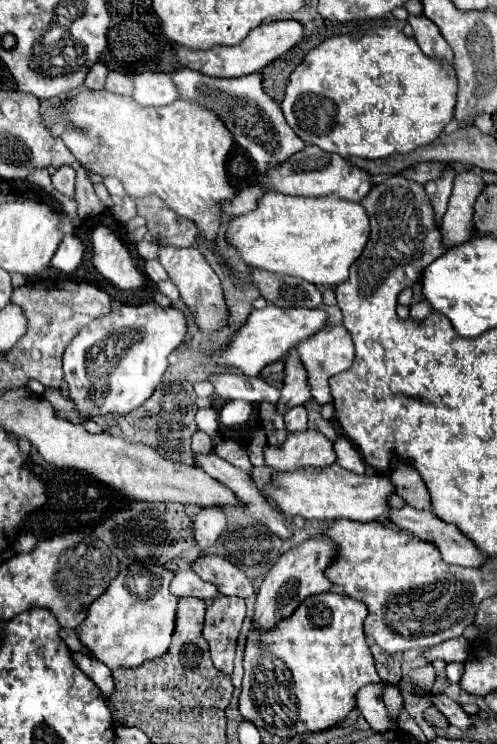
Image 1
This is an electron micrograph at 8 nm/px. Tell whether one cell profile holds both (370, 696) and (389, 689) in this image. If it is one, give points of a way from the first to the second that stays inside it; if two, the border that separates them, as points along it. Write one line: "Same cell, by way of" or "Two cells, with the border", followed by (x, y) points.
Two cells, with the border (381, 685), (383, 702), (386, 705), (388, 712), (391, 713), (391, 715), (393, 716), (393, 719), (397, 720)

